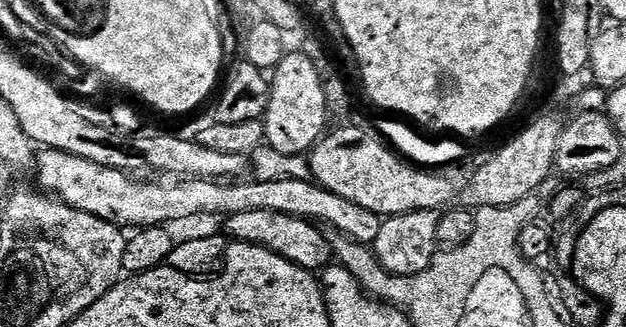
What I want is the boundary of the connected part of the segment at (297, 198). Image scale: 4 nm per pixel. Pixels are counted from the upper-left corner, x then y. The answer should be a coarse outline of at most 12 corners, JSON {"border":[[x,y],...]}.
{"border":[[42,151],[40,191],[130,229],[267,210],[358,246],[382,217],[312,179],[140,184]]}

